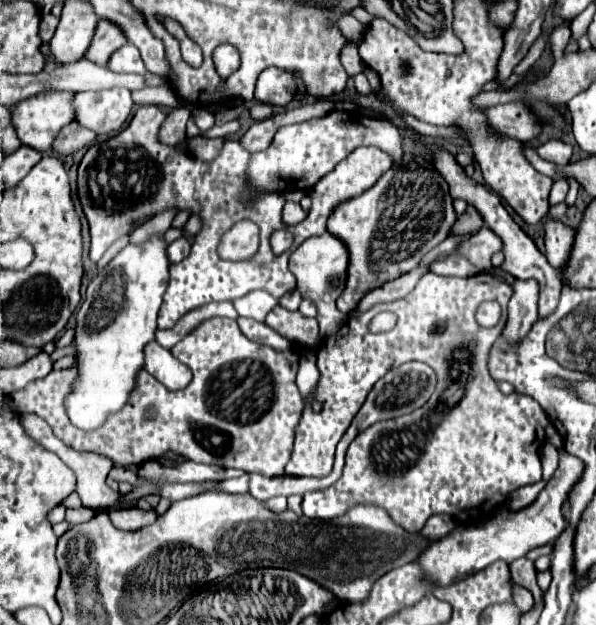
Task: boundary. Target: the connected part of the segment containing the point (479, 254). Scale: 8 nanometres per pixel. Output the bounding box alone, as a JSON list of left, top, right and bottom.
[458,226,502,272]

